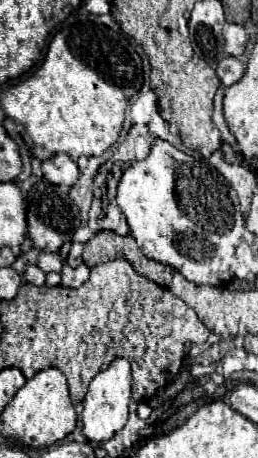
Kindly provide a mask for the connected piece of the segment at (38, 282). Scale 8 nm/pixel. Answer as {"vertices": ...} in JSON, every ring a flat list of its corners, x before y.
{"vertices":[[25,264,25,280,35,284,35,286,43,286,45,284,45,272,41,272,41,268,37,268,33,264]]}

